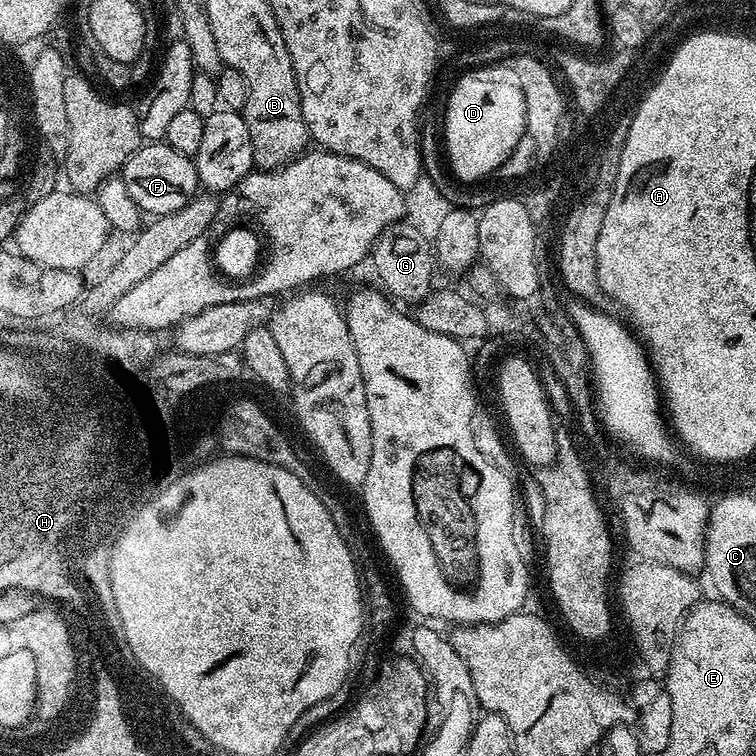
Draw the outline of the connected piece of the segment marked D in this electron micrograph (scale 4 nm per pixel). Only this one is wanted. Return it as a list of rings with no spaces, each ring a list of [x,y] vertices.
[[[462,80],[454,84],[452,97],[448,100],[448,117],[444,120],[444,140],[448,143],[448,160],[456,179],[465,182],[484,180],[491,177],[495,168],[500,168],[512,156],[512,151],[525,139],[528,124],[526,100],[522,94],[514,94],[514,89],[494,86],[492,82]]]

